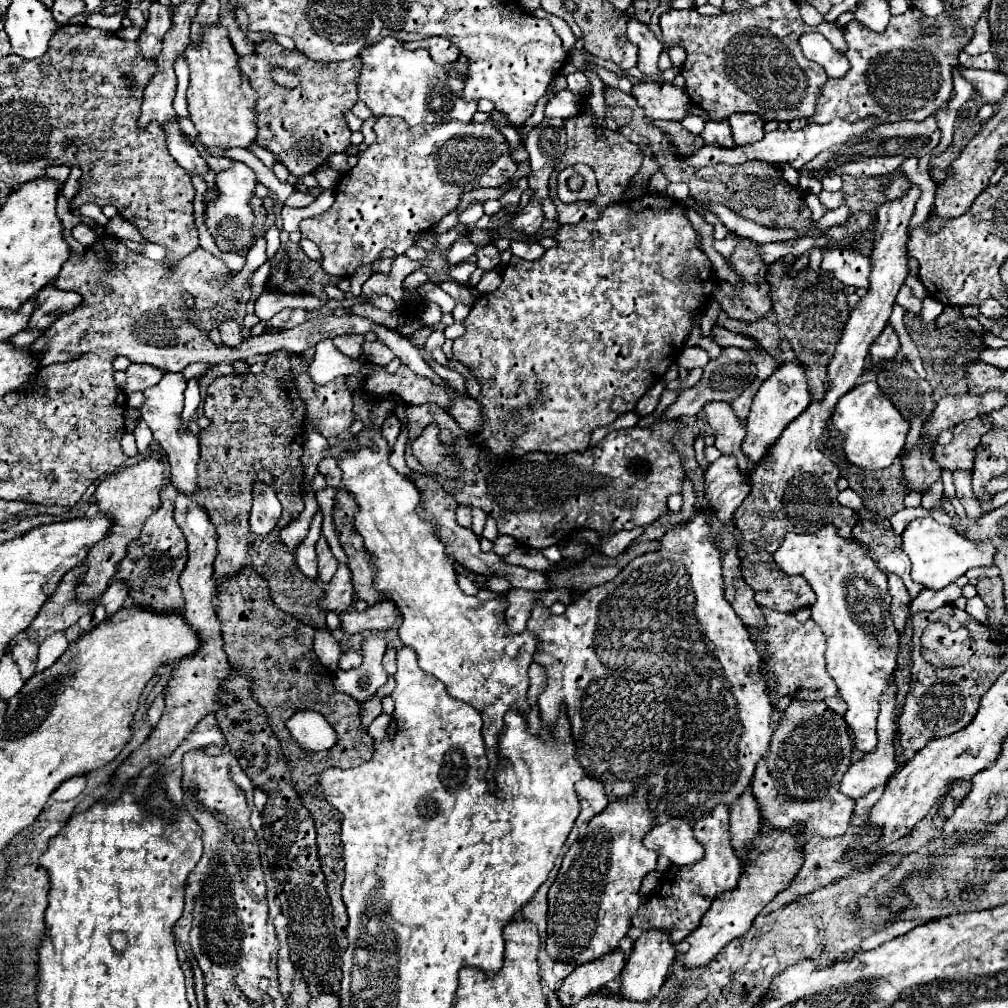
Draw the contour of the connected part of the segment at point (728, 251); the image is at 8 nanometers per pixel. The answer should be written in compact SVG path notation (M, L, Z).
M728 233L722 241L714 241L714 249L716 249L720 255L724 255L724 259L728 261L730 255L732 255L732 251L734 251L734 247L736 247L736 243L738 243L740 239L742 239L742 237L736 237L736 233Z

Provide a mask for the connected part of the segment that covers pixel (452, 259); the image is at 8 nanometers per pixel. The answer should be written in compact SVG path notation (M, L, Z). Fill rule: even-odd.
M466 229L460 239L446 251L446 261L448 261L450 265L456 265L456 263L466 261L466 259L476 251L476 246L468 241L468 233L469 229ZM462 239L464 239L464 241L462 241Z

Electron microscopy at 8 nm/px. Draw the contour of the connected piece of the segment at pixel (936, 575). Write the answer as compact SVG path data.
M932 517L914 519L906 531L902 533L902 547L900 547L912 561L912 579L920 583L924 589L942 589L948 583L956 581L964 575L970 567L988 567L992 565L994 545L992 543L972 543L970 539L958 535L956 529L948 525L936 523Z

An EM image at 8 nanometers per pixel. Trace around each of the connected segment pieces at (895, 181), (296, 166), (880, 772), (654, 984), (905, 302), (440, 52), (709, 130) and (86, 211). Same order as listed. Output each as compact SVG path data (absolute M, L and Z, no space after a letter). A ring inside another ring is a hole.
M894 173L892 179L890 179L890 185L888 185L888 189L886 189L886 197L888 197L888 199L902 197L908 189L910 189L910 181L904 177L904 173Z
M276 41L256 43L252 55L238 61L244 75L248 75L252 87L258 93L256 113L260 119L260 131L256 143L268 149L276 161L286 165L290 175L302 177L312 173L332 153L346 151L350 147L350 127L346 123L346 111L358 103L356 79L360 75L360 57L350 61L310 61L302 53L288 51ZM282 65L296 69L300 77L298 89L286 89L272 81L270 67Z
M890 677L890 687L884 691L884 699L882 699L882 709L880 709L880 715L878 715L878 749L864 755L860 761L852 763L850 769L844 773L842 777L842 783L840 783L840 793L848 795L850 799L860 799L862 795L868 795L870 791L874 791L878 785L886 785L888 779L892 777L892 773L898 769L896 761L894 761L894 745L892 745L892 739L894 739L894 733L896 733L896 685L894 685L894 677Z
M644 931L638 941L632 947L632 955L628 957L620 977L620 989L618 995L622 999L630 999L630 1001L650 1001L656 997L656 993L660 991L662 983L666 981L668 975L668 967L674 963L676 957L676 949L670 943L668 935L662 931Z
M903 284L900 288L895 302L898 303L898 305L902 305L906 311L912 311L912 313L920 315L922 301L920 301L920 299L916 299L916 297L912 295L912 289L910 289L910 287L906 286L905 284Z
M430 37L430 39L422 39L422 41L404 41L402 43L406 49L428 49L432 55L432 61L436 65L446 65L458 59L460 49L452 43L448 43L448 39L440 39L440 37Z
M706 121L706 127L700 137L704 139L704 145L720 143L720 147L734 147L728 121Z
M84 205L84 209L80 209L80 213L84 215L84 217L88 217L88 219L94 219L96 223L100 223L102 227L106 227L108 225L108 217L102 213L102 209L100 207L96 207L96 205Z

